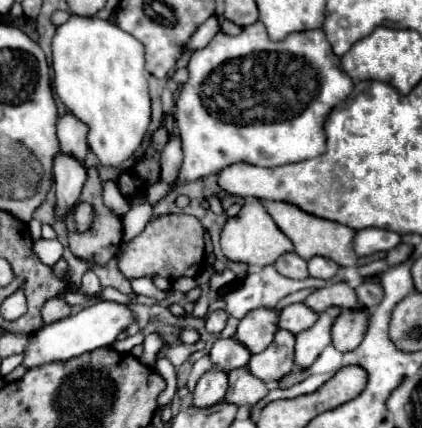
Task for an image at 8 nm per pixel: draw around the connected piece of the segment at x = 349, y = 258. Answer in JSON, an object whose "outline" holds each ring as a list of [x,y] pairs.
{"outline":[[[263,201],[267,213],[273,217],[275,225],[291,239],[295,253],[303,259],[309,259],[313,255],[323,255],[329,257],[333,261],[337,261],[343,267],[357,267],[357,255],[353,253],[353,229],[349,229],[347,225],[335,223],[335,221],[327,221],[321,217],[315,217],[291,203],[277,203],[277,201]]]}

